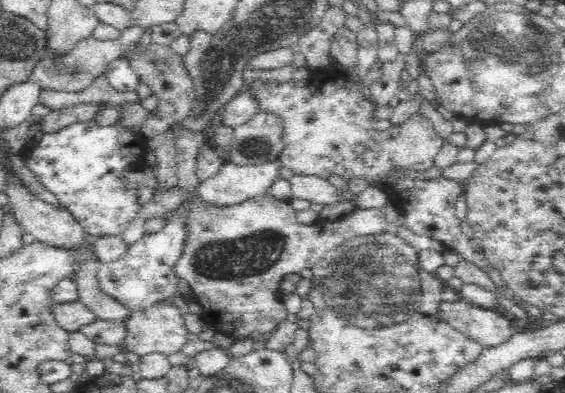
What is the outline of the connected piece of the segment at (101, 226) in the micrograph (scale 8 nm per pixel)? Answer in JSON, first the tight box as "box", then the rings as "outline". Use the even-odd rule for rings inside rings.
{"box":[20,116,149,237],"outline":[[[90,116],[87,120],[78,120],[52,133],[44,133],[38,141],[28,141],[26,149],[20,153],[26,168],[36,176],[37,180],[55,194],[59,202],[92,237],[122,235],[124,230],[133,224],[142,212],[142,202],[138,197],[138,186],[134,176],[145,168],[145,156],[149,151],[148,138],[141,132],[126,128],[121,121],[112,125],[100,126],[98,120]]]}

